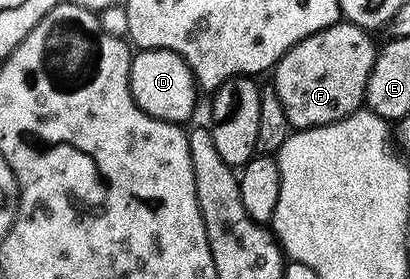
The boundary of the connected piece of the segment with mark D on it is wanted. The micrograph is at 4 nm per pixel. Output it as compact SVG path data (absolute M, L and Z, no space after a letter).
M143 49L131 56L130 94L149 117L158 121L186 123L194 113L197 91L194 72L186 66L186 60L180 55L167 49Z

